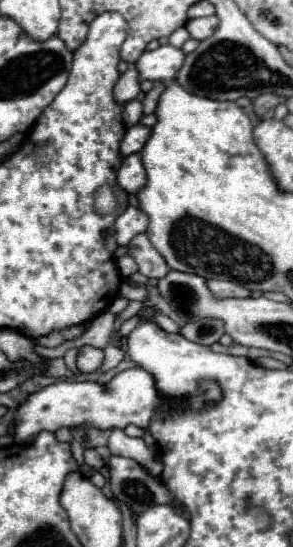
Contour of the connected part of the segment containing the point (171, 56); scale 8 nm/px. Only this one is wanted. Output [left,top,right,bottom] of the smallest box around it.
[136,45,184,81]

